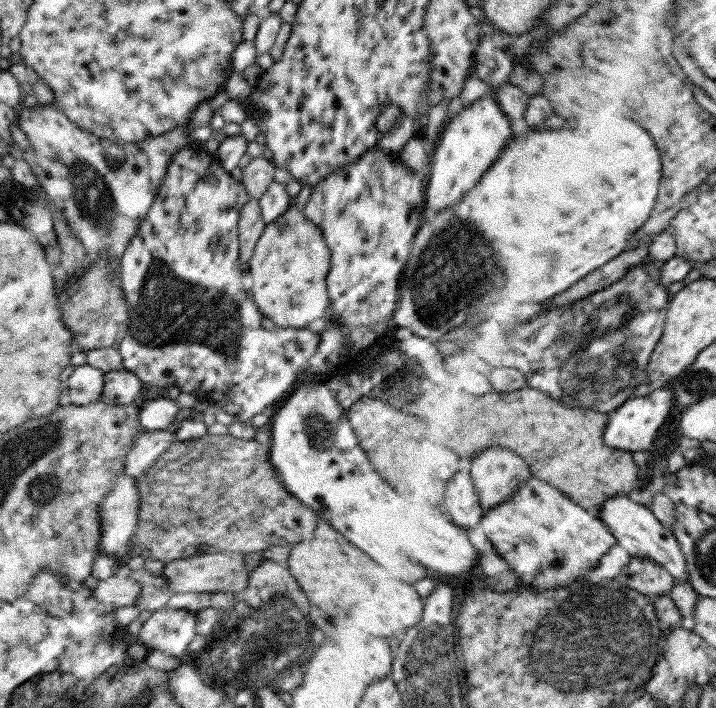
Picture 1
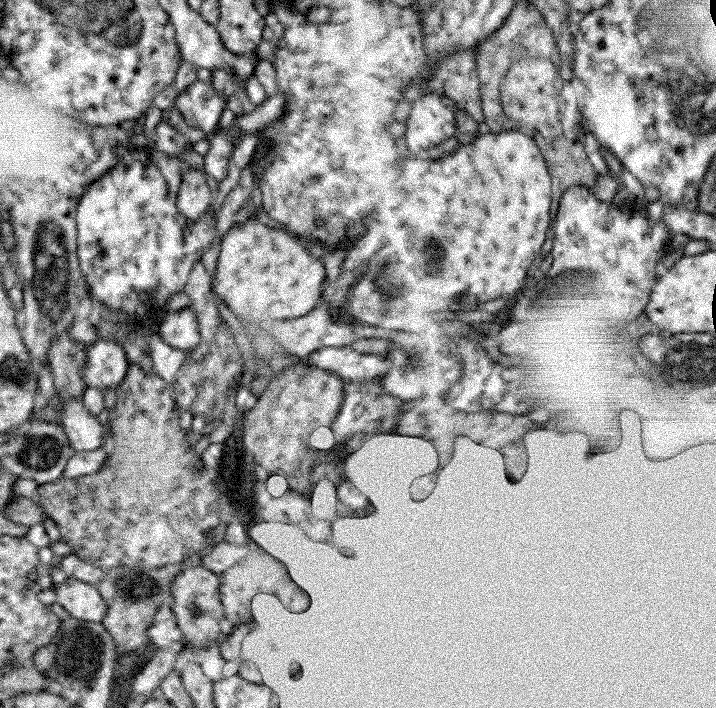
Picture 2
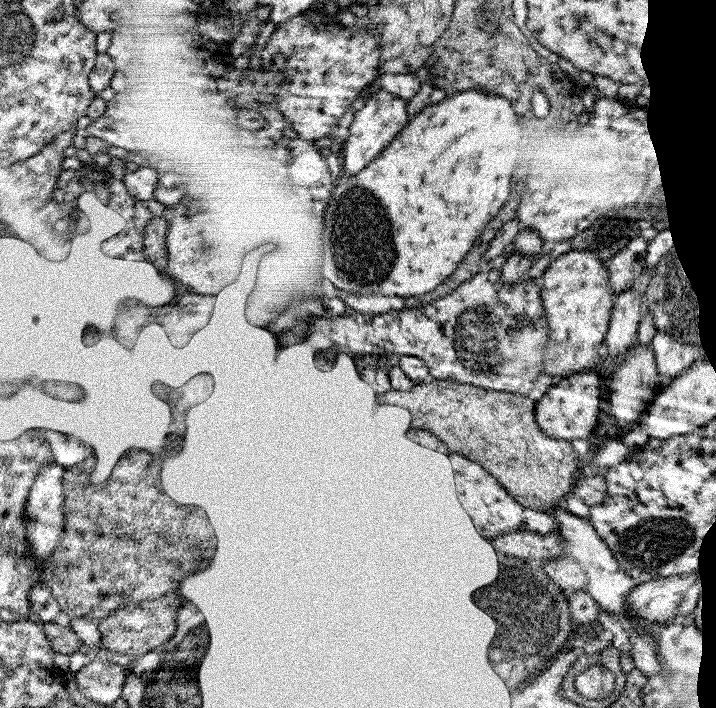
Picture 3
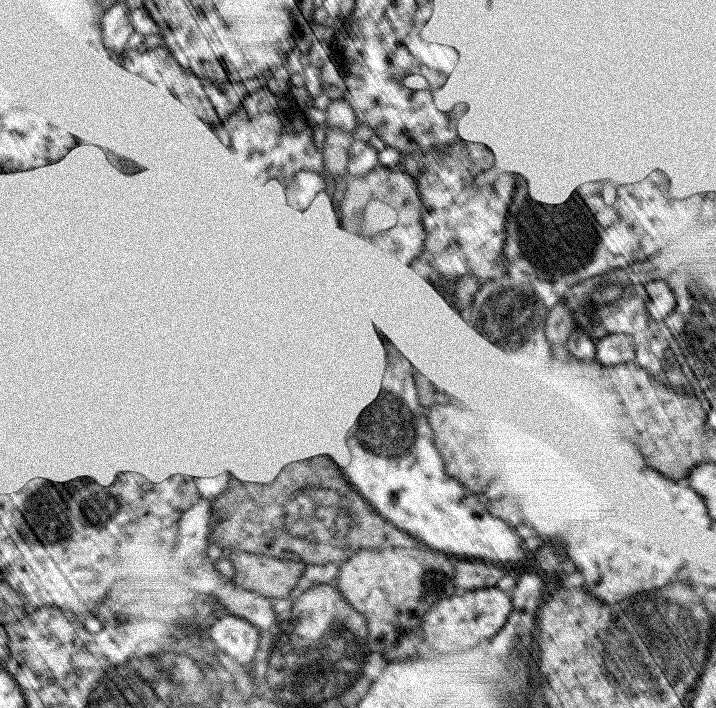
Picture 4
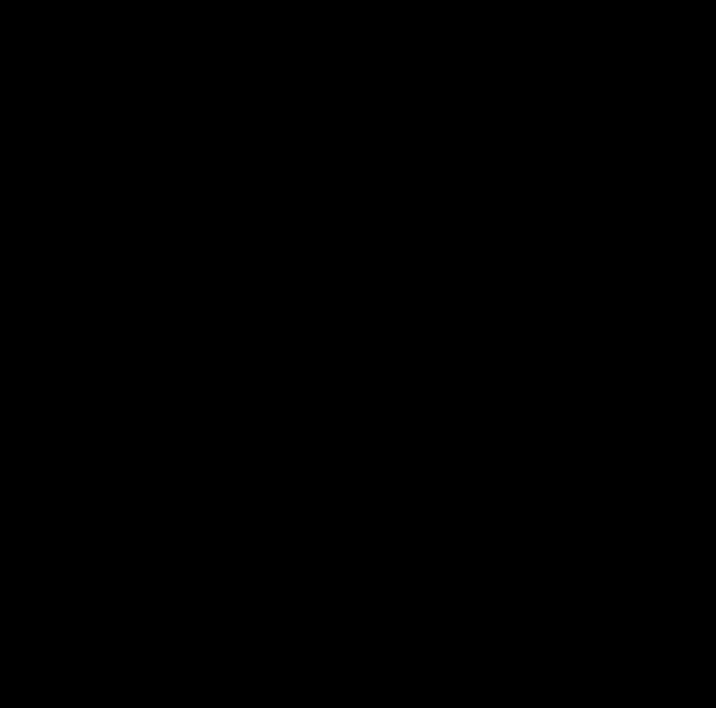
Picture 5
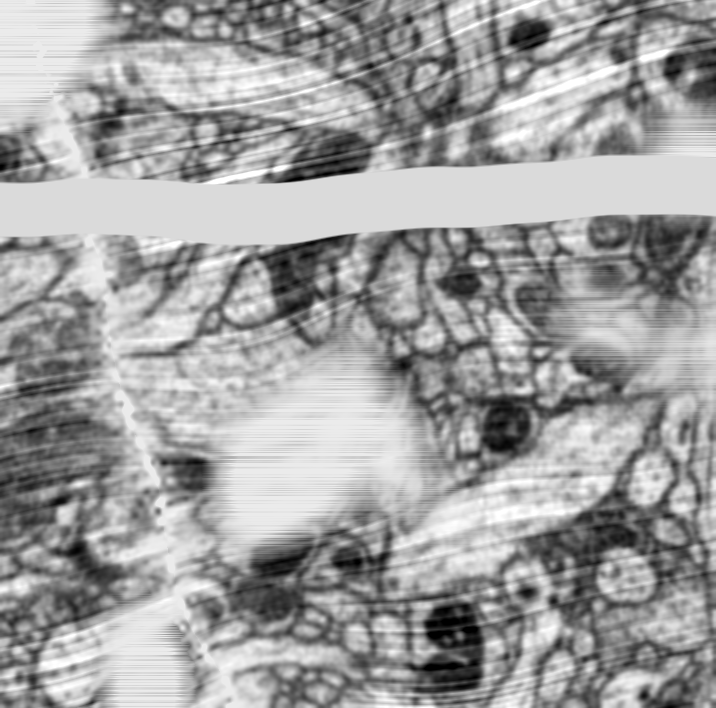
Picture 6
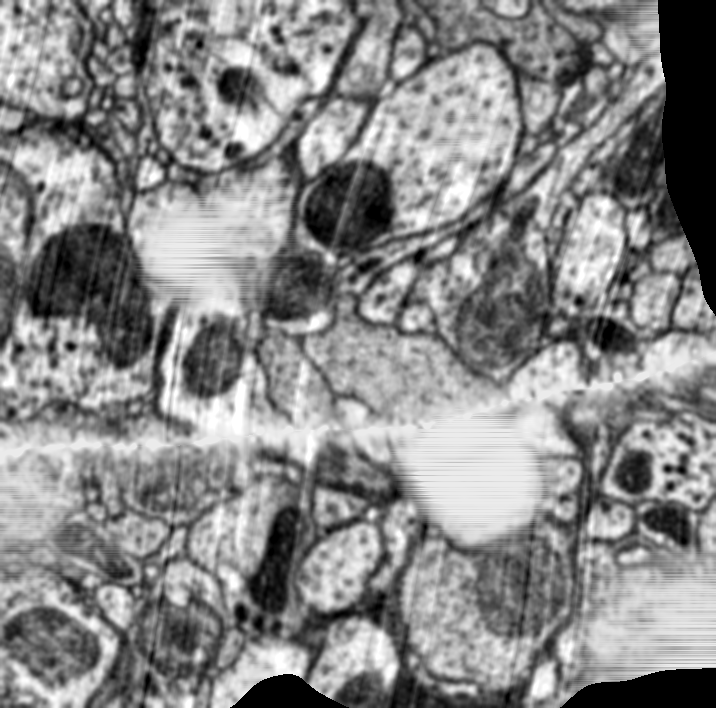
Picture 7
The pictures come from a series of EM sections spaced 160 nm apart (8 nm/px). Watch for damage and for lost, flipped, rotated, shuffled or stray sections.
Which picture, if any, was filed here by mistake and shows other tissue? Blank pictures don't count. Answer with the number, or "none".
6

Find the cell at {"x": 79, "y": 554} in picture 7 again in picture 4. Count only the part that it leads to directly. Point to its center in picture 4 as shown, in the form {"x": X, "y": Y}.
{"x": 190, "y": 569}

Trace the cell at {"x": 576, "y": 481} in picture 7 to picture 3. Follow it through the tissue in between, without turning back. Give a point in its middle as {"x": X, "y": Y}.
{"x": 565, "y": 572}

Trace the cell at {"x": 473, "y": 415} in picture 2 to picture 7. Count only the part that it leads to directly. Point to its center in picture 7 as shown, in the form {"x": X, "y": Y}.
{"x": 395, "y": 372}

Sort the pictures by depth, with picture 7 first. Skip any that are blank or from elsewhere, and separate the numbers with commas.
7, 4, 1, 3, 2

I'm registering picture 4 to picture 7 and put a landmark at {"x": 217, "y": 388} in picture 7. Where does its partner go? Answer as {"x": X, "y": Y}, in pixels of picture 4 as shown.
{"x": 385, "y": 451}

